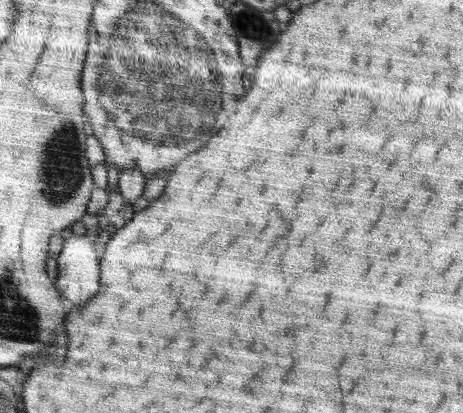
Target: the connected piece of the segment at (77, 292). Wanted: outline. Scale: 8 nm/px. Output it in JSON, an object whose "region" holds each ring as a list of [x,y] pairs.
{"region":[[[72,236],[56,257],[59,276],[54,280],[60,293],[74,308],[86,304],[98,292],[98,256],[91,236]]]}

